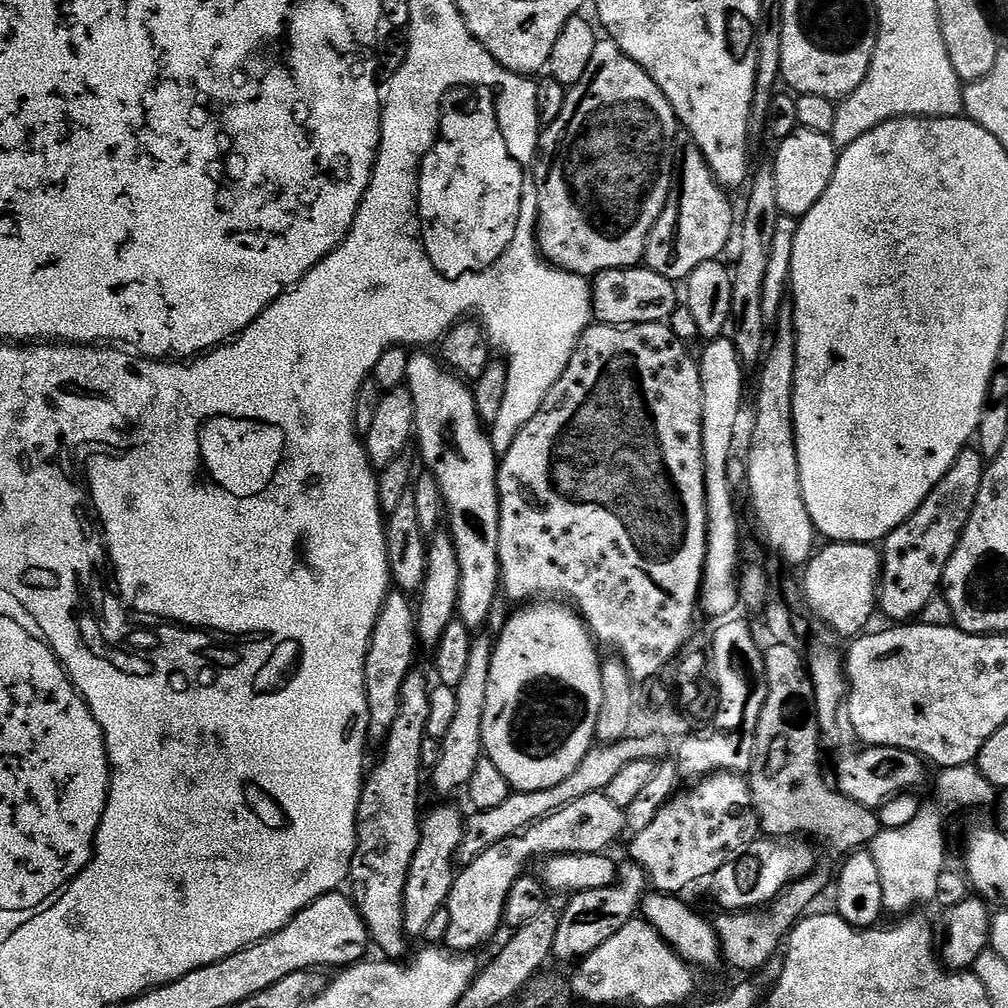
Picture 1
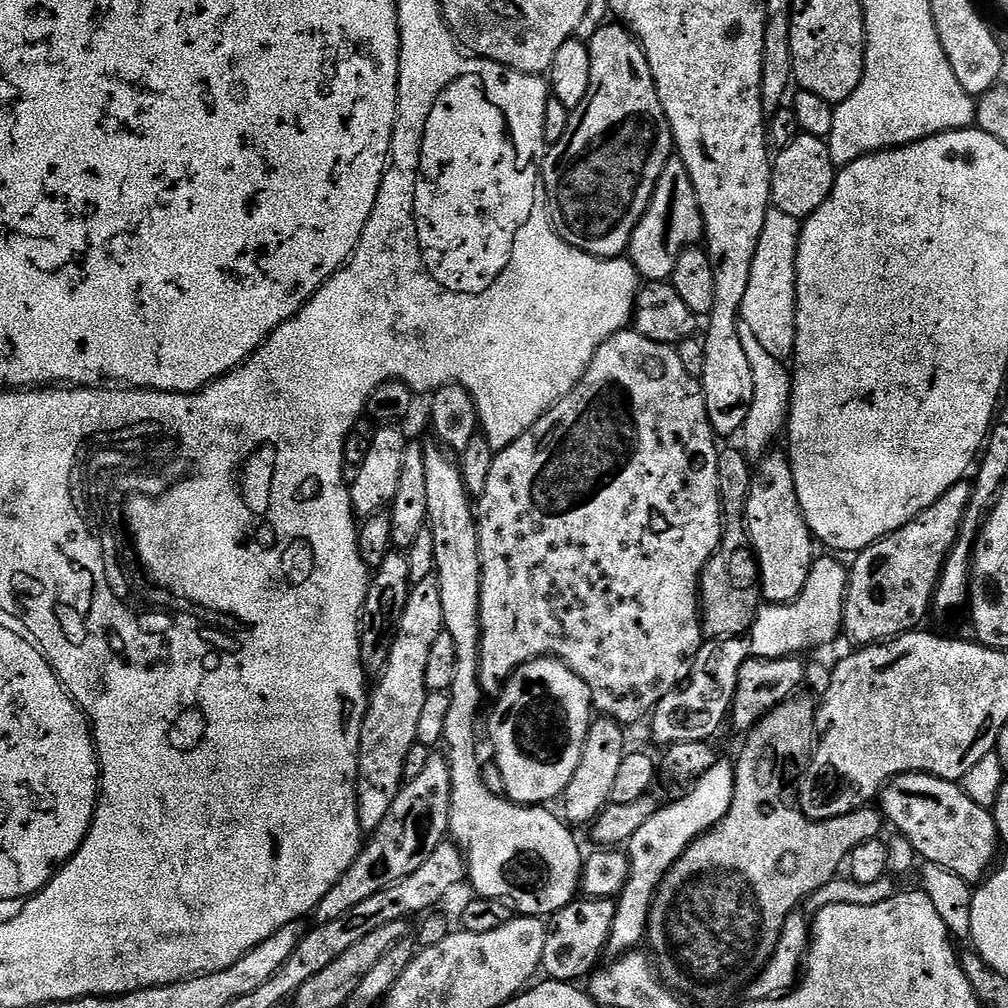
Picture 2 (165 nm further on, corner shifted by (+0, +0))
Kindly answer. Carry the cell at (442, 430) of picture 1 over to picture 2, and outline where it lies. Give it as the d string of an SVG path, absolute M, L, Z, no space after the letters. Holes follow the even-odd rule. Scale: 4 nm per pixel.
M425 447L427 527L432 528L432 556L436 559L434 574L442 590L444 631L454 638L454 682L448 687L450 711L446 714L443 747L448 747L446 759L450 770L450 818L448 830L451 839L466 861L466 880L472 883L476 896L507 900L520 916L552 918L577 899L582 871L580 844L571 827L559 815L544 806L513 804L504 796L495 796L482 782L482 759L476 753L476 719L480 716L482 693L478 679L480 658L480 547L476 537L474 504L468 495L459 467L447 460L439 447Z

